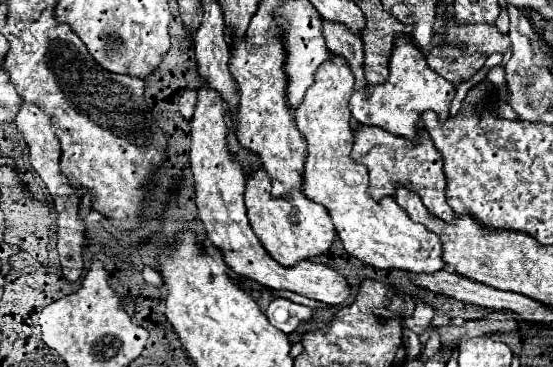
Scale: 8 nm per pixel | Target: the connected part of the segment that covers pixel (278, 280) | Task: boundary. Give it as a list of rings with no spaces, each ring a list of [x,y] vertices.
[[[203,83],[203,87],[197,91],[197,107],[191,119],[189,163],[191,173],[195,177],[195,197],[199,209],[197,215],[205,225],[207,237],[211,239],[215,249],[221,251],[225,263],[241,277],[249,277],[269,289],[287,289],[327,305],[345,303],[351,295],[351,289],[341,273],[313,261],[301,261],[295,267],[281,267],[269,257],[269,253],[263,249],[261,241],[253,233],[243,203],[245,175],[241,171],[241,165],[237,165],[237,161],[227,149],[229,127],[225,123],[225,109],[225,101],[213,89],[209,89],[207,83]]]

